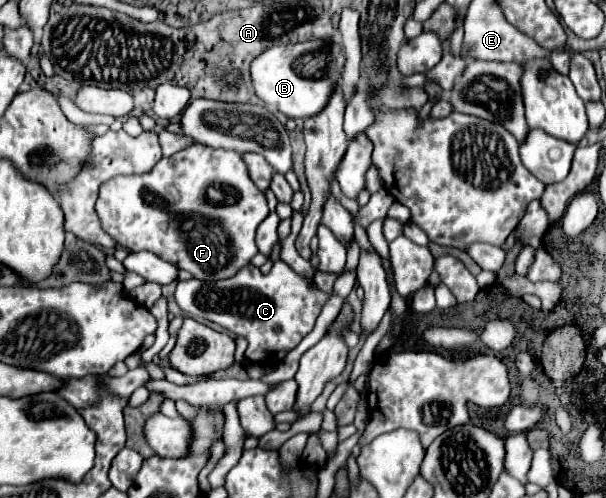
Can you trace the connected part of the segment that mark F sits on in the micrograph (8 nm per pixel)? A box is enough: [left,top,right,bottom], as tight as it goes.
[97,145,267,281]

